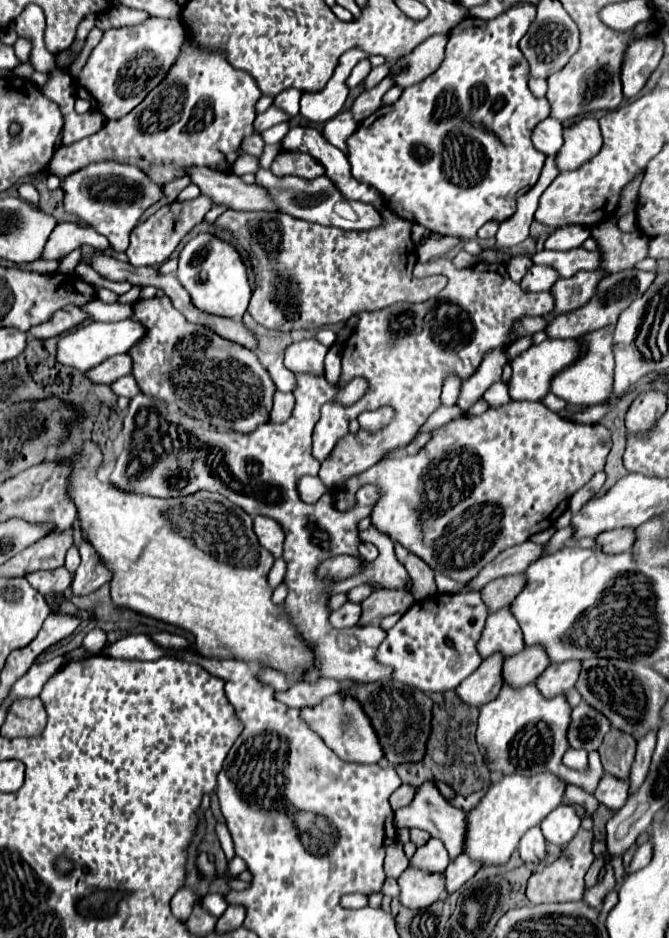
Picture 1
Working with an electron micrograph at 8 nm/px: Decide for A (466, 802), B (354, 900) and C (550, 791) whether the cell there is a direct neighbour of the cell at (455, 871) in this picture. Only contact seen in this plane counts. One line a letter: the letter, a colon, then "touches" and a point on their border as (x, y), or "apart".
A: apart
B: apart
C: touches (473, 860)

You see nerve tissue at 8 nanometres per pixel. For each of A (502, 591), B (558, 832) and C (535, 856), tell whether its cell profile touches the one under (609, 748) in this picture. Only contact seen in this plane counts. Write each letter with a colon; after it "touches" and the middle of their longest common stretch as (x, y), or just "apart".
A: apart
B: apart
C: apart

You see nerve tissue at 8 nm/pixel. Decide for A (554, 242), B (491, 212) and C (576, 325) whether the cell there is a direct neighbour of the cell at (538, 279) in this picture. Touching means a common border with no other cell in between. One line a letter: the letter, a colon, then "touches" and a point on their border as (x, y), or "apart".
A: apart
B: apart
C: apart

